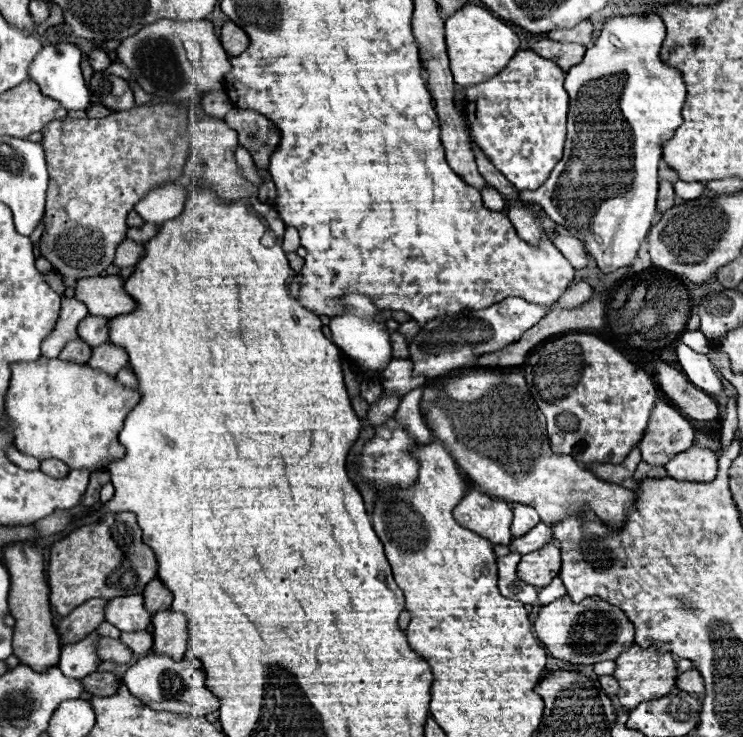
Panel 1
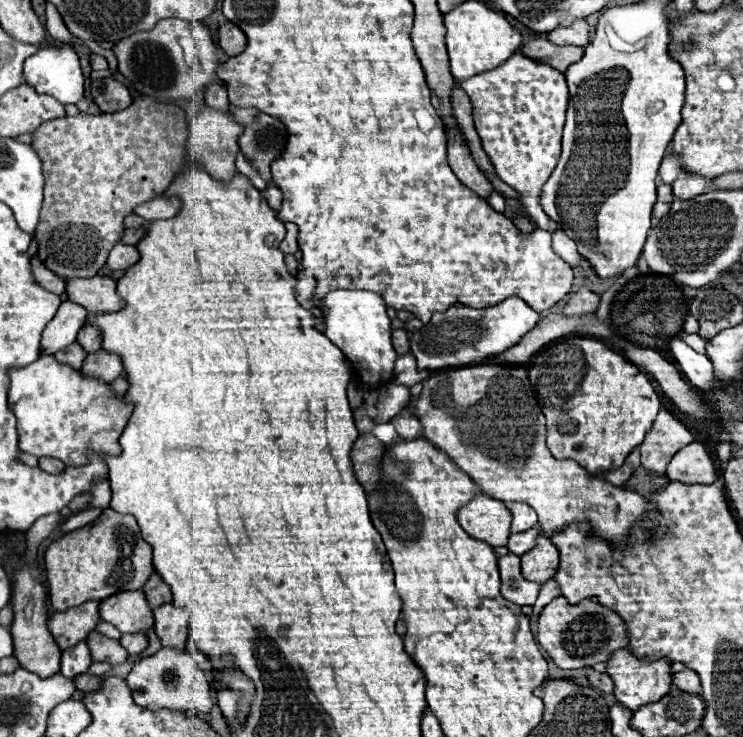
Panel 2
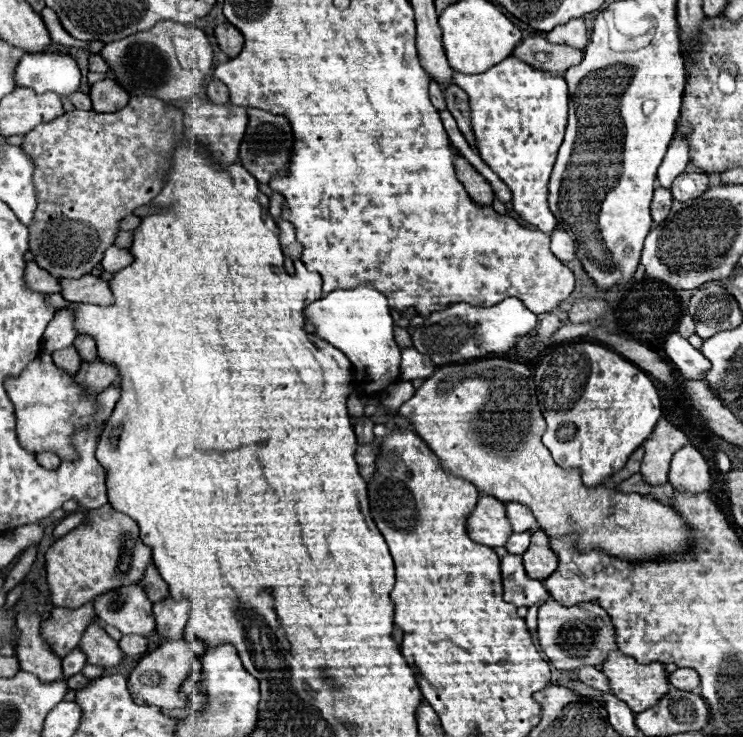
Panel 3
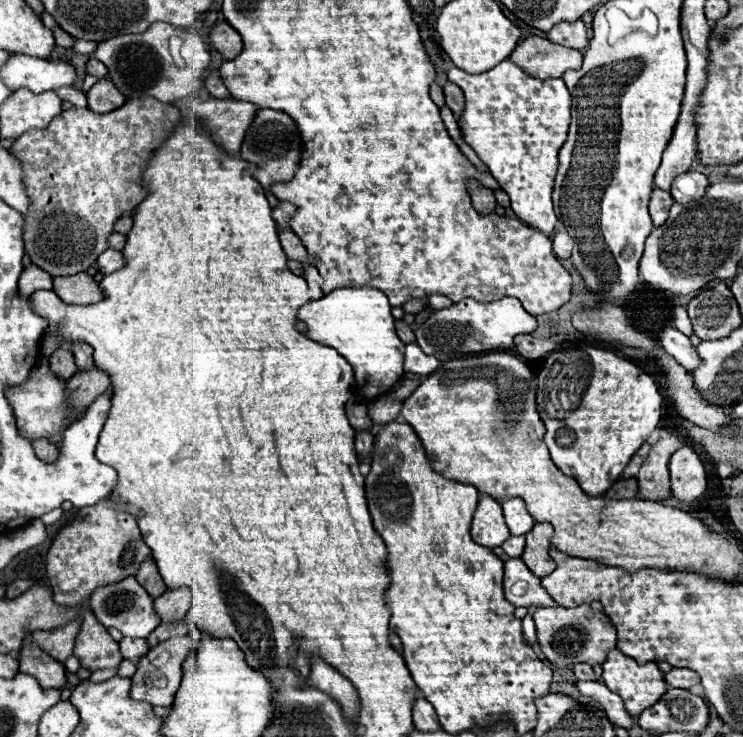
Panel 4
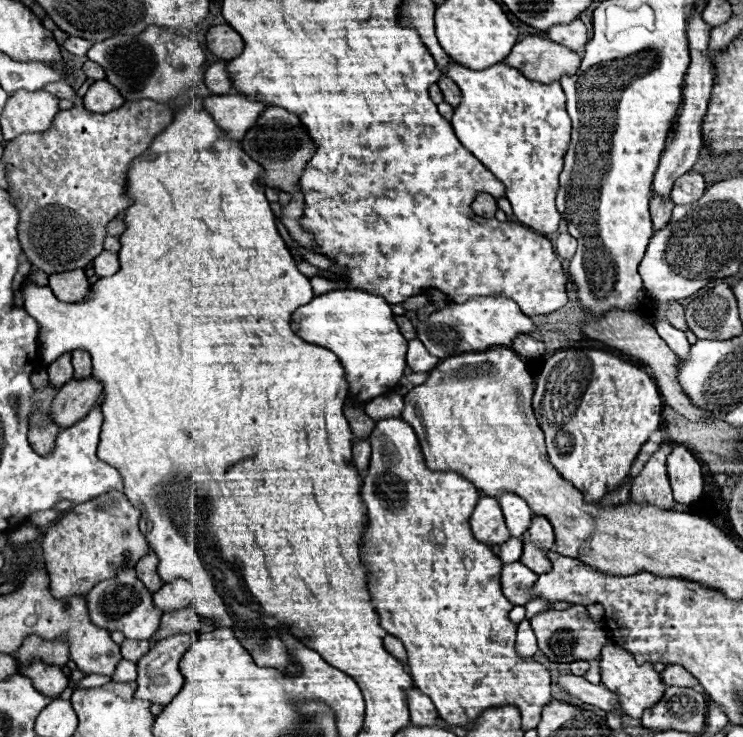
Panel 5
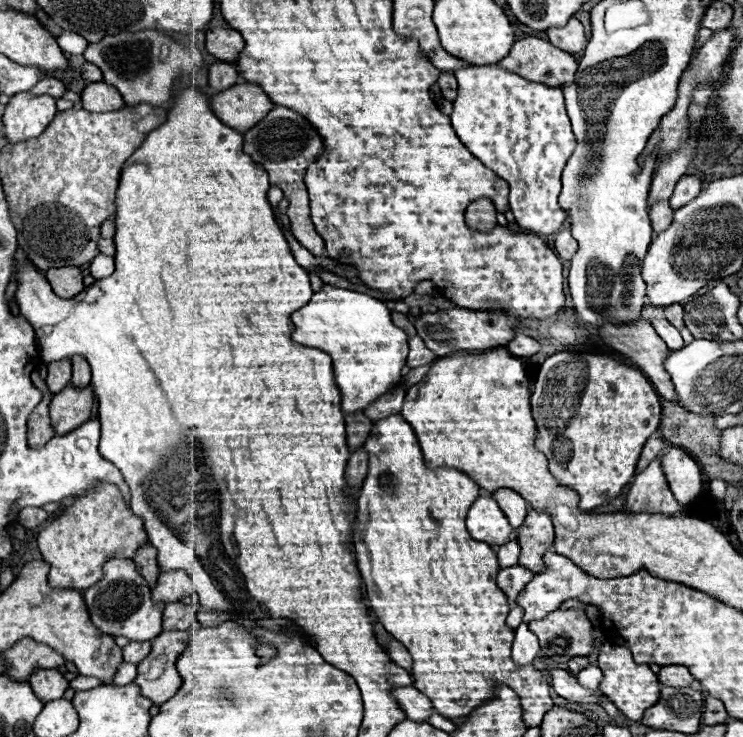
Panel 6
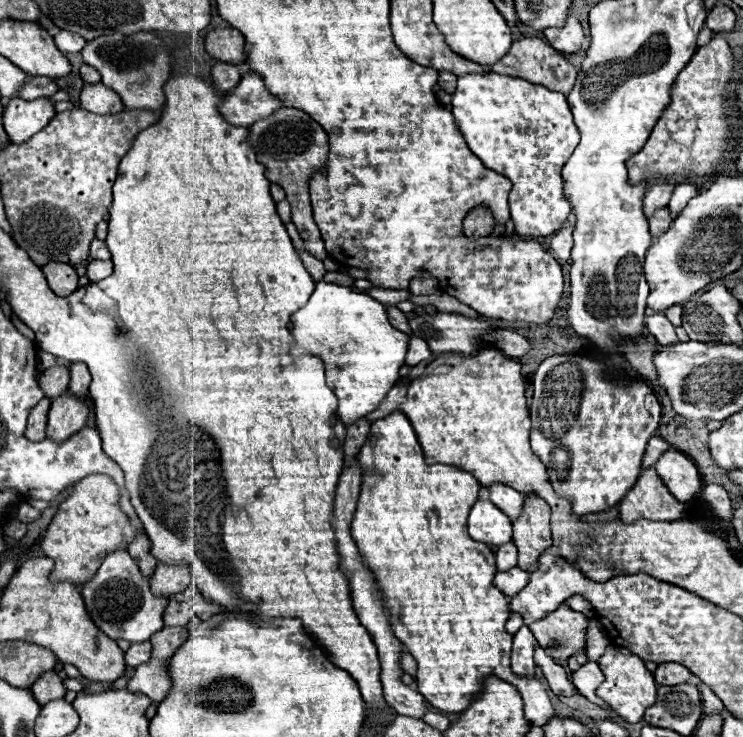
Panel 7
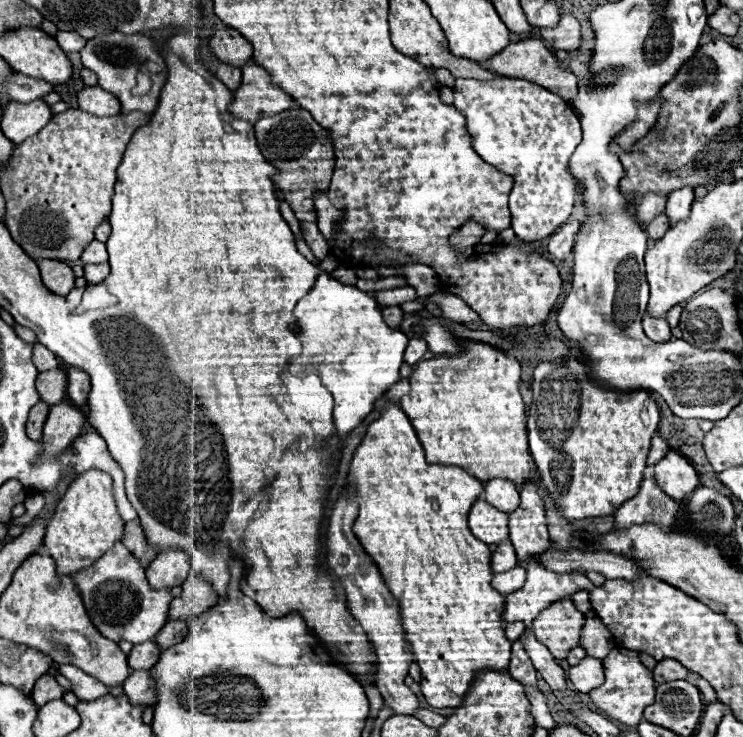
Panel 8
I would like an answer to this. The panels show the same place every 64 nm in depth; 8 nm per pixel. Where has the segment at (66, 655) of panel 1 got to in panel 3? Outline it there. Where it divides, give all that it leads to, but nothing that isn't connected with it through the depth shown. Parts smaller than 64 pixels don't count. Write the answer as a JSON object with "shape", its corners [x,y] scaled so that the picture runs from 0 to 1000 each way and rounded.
{"shape":[[[102,879],[97,882],[86,896],[83,896],[83,906],[86,906],[86,917],[100,917],[100,915],[108,915],[110,906],[116,904],[116,890]]]}

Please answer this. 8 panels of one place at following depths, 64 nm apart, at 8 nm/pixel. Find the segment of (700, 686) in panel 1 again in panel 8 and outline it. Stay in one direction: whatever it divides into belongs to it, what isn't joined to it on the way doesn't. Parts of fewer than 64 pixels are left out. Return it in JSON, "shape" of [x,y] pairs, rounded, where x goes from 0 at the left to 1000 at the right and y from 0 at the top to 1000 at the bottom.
{"shape":[[[894,893],[894,896],[888,896],[883,901],[883,906],[878,909],[878,915],[880,915],[883,928],[891,928],[891,925],[907,925],[913,920],[915,923],[923,923],[926,909],[915,898],[910,898],[904,893]]]}

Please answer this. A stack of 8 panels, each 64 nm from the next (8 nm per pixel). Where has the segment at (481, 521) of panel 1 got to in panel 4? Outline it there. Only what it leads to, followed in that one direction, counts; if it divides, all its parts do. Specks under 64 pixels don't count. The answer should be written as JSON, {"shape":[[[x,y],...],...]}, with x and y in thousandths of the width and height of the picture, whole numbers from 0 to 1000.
{"shape":[[[649,673],[635,703],[635,730],[638,735],[668,744],[686,730],[686,719],[676,700],[676,687],[662,673]]]}

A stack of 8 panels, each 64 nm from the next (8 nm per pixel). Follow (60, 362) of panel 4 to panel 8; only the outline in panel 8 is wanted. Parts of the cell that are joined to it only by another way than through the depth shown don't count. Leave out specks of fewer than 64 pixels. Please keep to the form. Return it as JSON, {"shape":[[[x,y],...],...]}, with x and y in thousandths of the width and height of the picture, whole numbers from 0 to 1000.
{"shape":[[[83,499],[54,505],[48,513],[48,532],[54,535],[54,543],[67,551],[83,545],[89,535],[89,505]]]}

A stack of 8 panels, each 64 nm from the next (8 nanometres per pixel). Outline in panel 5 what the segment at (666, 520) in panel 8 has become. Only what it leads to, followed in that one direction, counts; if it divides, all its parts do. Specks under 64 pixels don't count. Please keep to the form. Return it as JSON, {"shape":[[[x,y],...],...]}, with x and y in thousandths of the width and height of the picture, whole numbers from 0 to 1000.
{"shape":[[[891,600],[878,616],[864,640],[851,651],[848,681],[861,687],[886,687],[891,692],[907,689],[904,662],[896,646],[896,619],[904,613],[902,600]]]}

